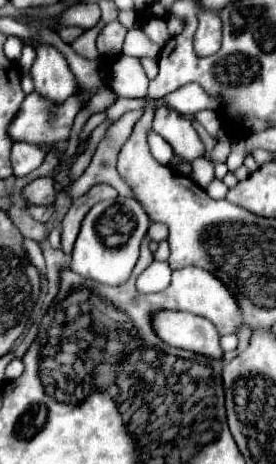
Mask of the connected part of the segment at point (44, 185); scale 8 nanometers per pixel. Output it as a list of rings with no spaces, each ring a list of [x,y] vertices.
[[[50,176],[36,178],[34,182],[26,184],[22,190],[22,196],[28,206],[50,206],[56,200],[54,180]]]

